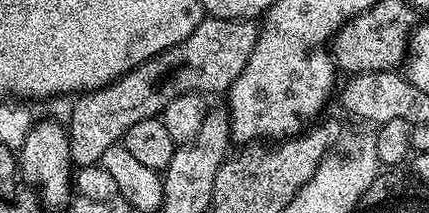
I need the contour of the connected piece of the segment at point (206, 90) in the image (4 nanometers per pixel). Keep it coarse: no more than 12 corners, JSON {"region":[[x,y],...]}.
{"region":[[203,18],[184,41],[79,94],[71,164],[95,166],[136,121],[211,97],[259,28]]}

